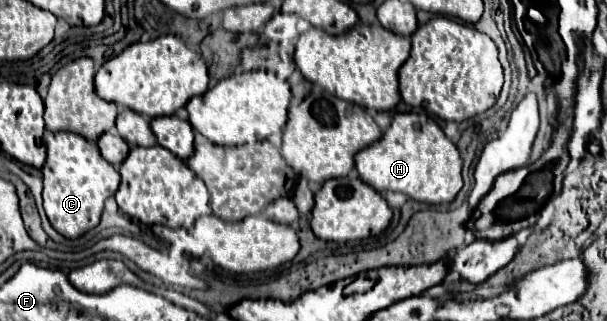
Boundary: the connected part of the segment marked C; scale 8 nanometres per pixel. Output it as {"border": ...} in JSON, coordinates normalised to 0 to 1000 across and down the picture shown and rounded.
{"border":[[[115,408],[76,414],[79,495],[69,520],[72,657],[86,707],[109,745],[125,745],[161,701],[175,614],[185,614],[198,576],[198,539],[168,495],[158,445]]]}

